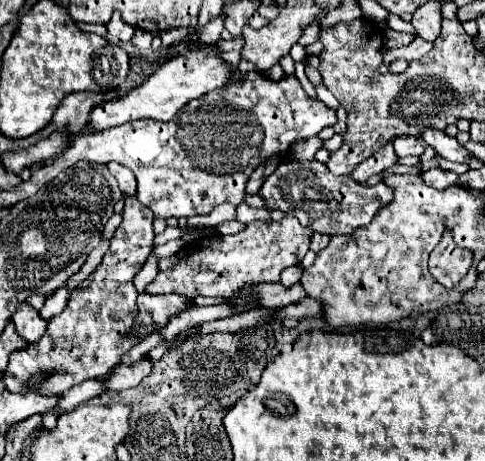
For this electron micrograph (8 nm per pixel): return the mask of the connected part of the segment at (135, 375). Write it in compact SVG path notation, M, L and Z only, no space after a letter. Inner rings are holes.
M139 359L135 365L125 367L125 365L117 365L113 369L113 375L105 381L109 391L123 391L129 387L137 387L149 373L151 373L153 363L149 359Z

